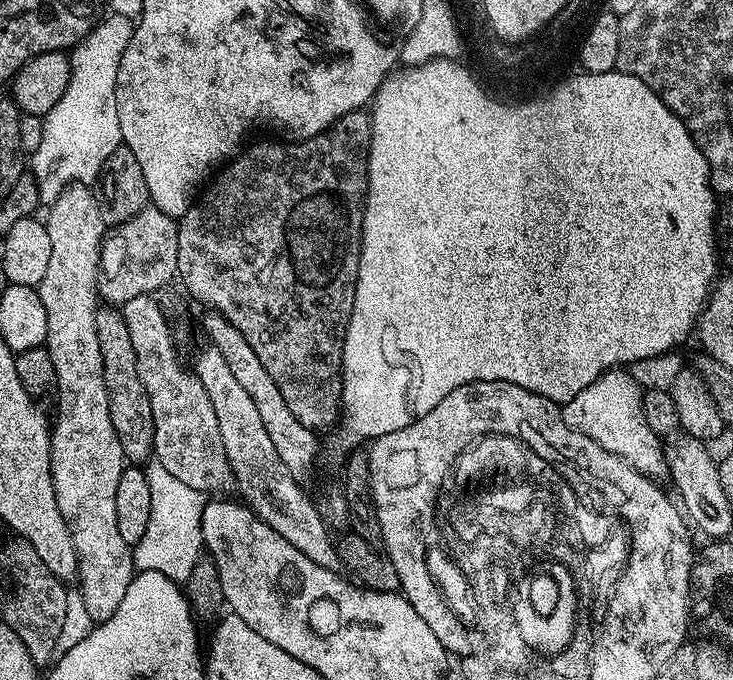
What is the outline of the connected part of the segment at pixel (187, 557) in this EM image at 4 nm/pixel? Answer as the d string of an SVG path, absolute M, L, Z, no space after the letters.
M155 458L146 464L150 482L150 523L146 525L146 534L132 549L132 563L141 572L157 572L166 574L166 578L177 582L185 582L190 578L194 564L202 557L204 539L202 538L202 510L206 503L205 493L186 486L186 482L178 482L166 466L162 466Z

